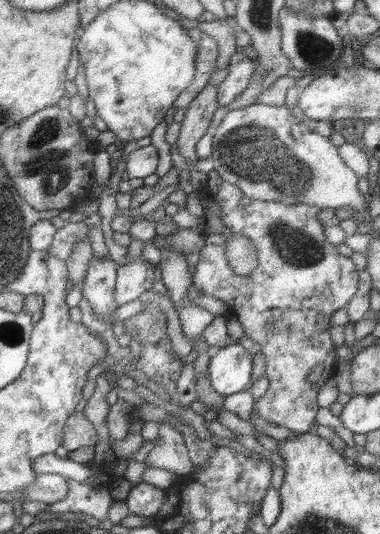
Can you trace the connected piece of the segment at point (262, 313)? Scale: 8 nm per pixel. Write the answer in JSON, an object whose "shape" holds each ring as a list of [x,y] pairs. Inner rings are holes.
{"shape":[[[221,180],[219,183],[219,191],[215,193],[215,195],[207,195],[210,202],[216,202],[220,209],[220,219],[222,224],[226,229],[233,231],[233,233],[239,233],[241,237],[247,237],[249,241],[251,241],[251,245],[257,249],[257,266],[253,268],[253,271],[249,273],[249,275],[240,276],[235,274],[233,270],[230,269],[229,264],[227,263],[225,257],[225,238],[222,233],[208,233],[205,235],[205,245],[201,247],[198,251],[198,262],[194,267],[194,273],[192,275],[192,284],[193,287],[197,291],[201,291],[203,295],[211,295],[211,297],[215,297],[217,299],[221,299],[223,303],[225,303],[227,309],[231,309],[233,311],[233,316],[236,317],[238,322],[240,323],[244,335],[249,339],[253,340],[258,346],[260,353],[265,356],[266,367],[264,375],[268,380],[268,389],[267,392],[264,393],[262,397],[259,397],[253,403],[252,407],[252,415],[263,419],[265,422],[271,423],[272,425],[277,425],[278,427],[283,427],[288,429],[293,433],[305,433],[307,432],[314,423],[316,412],[318,411],[318,406],[316,403],[316,395],[321,386],[327,382],[327,380],[333,377],[335,373],[335,366],[337,363],[335,362],[335,353],[336,347],[333,346],[331,342],[331,337],[329,334],[329,316],[337,309],[341,309],[342,307],[346,307],[347,302],[351,299],[351,296],[355,294],[357,291],[357,270],[355,269],[355,264],[349,257],[344,257],[339,254],[335,250],[335,246],[328,243],[323,235],[324,226],[320,223],[316,217],[321,207],[315,207],[315,205],[305,205],[305,203],[289,203],[289,205],[285,205],[285,203],[277,203],[277,202],[265,202],[263,200],[251,200],[243,194],[241,194],[241,190],[237,188],[237,186]],[[315,365],[322,365],[323,371],[321,371],[321,375],[319,375],[319,379],[315,381],[315,383],[309,383],[307,381],[307,377],[311,372],[311,369],[315,367]]]}

